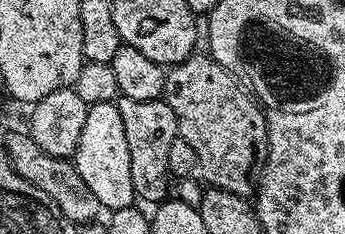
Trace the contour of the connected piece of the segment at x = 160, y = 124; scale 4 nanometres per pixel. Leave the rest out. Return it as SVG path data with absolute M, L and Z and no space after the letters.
M116 98L119 116L123 119L123 132L127 134L127 151L131 151L131 183L138 198L152 203L160 203L170 196L171 174L167 167L167 155L171 143L179 140L175 111L162 100L144 101L143 99Z

